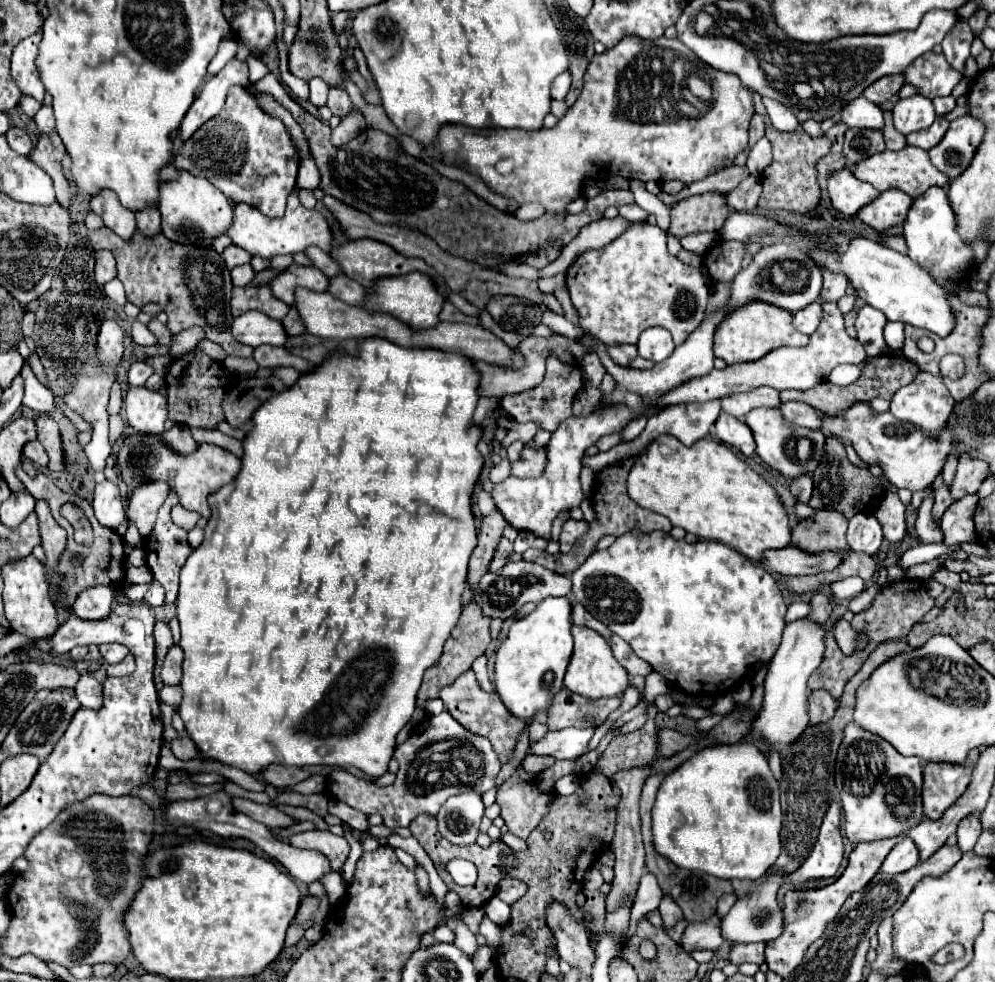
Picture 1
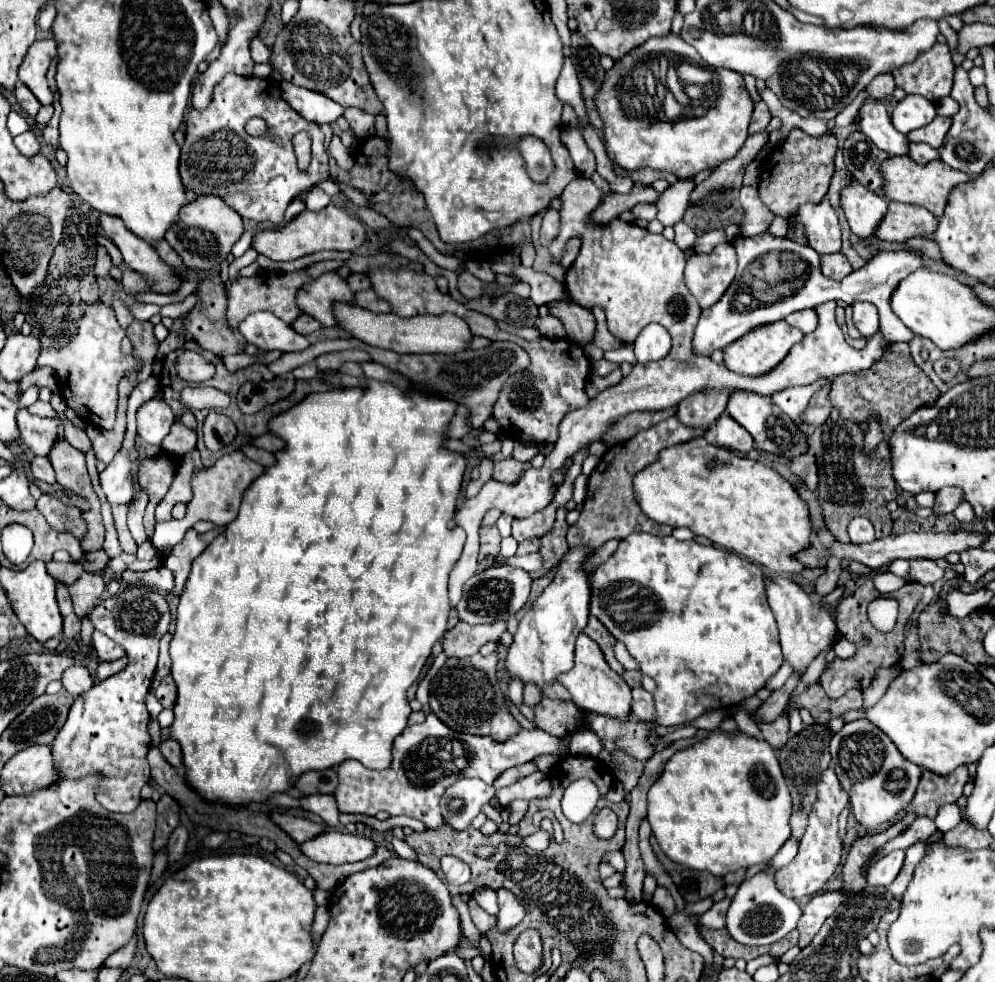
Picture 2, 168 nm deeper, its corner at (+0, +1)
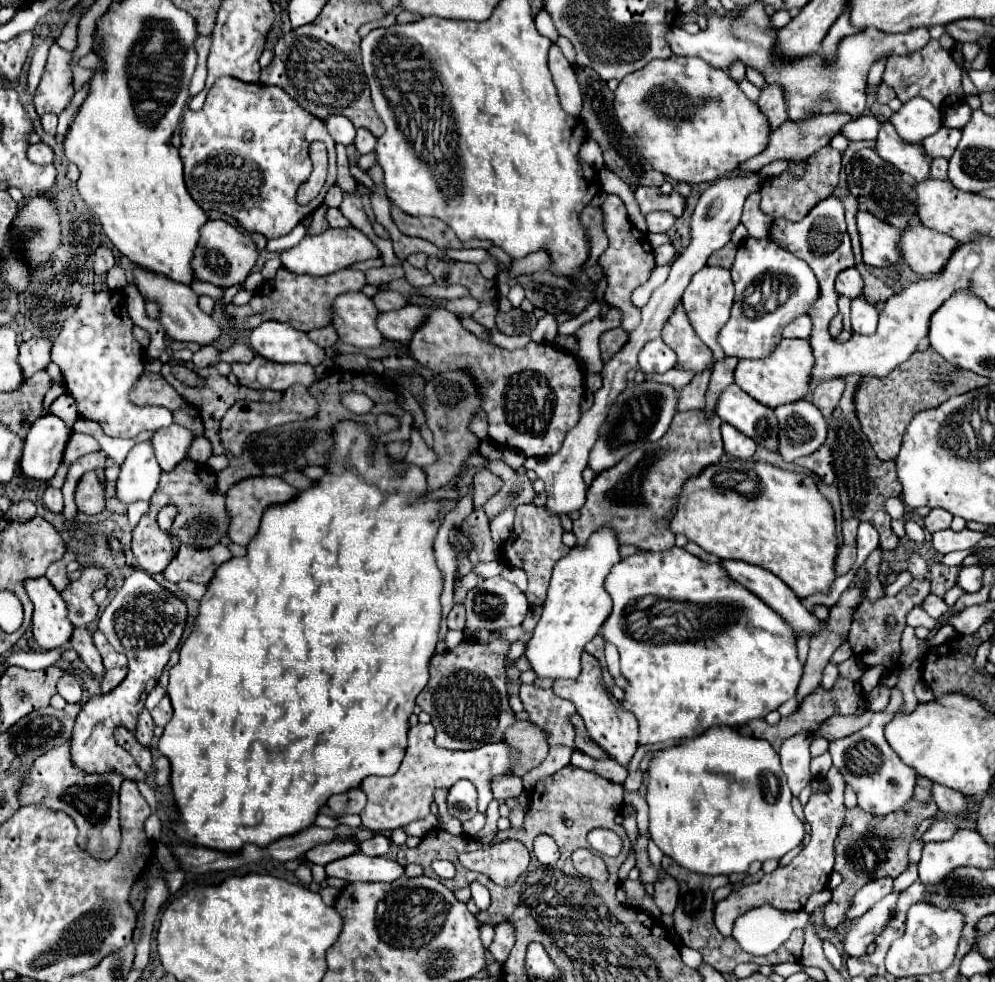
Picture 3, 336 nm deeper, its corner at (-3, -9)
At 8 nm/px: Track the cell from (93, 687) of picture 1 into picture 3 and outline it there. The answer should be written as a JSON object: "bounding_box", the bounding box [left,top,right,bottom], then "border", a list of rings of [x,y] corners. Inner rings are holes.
{"bounding_box":[58,673,82,703],"border":[[[64,673],[58,681],[58,693],[64,697],[66,703],[82,701],[82,685],[72,673]]]}

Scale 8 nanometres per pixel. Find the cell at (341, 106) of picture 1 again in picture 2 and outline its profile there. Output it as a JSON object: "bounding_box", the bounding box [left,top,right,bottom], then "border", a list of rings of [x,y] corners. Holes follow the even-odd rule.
{"bounding_box":[343,107,375,137],"border":[[[347,107],[343,111],[343,117],[349,121],[351,125],[351,131],[357,135],[357,137],[367,137],[373,133],[373,125],[375,125],[375,117],[357,109],[357,107]]]}

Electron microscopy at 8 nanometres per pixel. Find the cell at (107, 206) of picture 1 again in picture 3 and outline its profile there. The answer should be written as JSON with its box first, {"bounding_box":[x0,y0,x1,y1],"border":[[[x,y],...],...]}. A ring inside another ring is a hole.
{"bounding_box":[134,269,222,345],"border":[[[134,269],[134,283],[138,285],[140,293],[150,299],[156,301],[160,305],[160,321],[166,329],[166,333],[174,339],[174,341],[194,341],[198,345],[212,345],[220,339],[222,329],[218,327],[218,323],[200,311],[198,307],[198,293],[194,293],[190,287],[184,285],[176,285],[176,283],[166,283],[166,279],[160,279],[160,275],[148,275],[148,271],[136,271]]]}

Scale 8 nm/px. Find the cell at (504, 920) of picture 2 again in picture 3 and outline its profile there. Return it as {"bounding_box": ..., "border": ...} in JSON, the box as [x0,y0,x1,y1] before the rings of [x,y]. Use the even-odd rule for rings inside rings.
{"bounding_box":[488,923,514,965],"border":[[[500,923],[500,927],[496,927],[496,937],[494,937],[492,945],[488,947],[488,951],[492,953],[492,957],[498,965],[504,965],[512,945],[514,945],[512,927],[508,927],[508,923]]]}

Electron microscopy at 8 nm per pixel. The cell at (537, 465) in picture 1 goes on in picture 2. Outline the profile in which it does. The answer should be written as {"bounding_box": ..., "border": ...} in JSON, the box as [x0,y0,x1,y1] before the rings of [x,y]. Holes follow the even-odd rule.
{"bounding_box":[493,459,529,483],"border":[[[503,459],[503,461],[495,461],[495,471],[493,471],[493,479],[503,481],[503,483],[515,483],[525,471],[529,469],[529,463],[521,463],[511,459]]]}

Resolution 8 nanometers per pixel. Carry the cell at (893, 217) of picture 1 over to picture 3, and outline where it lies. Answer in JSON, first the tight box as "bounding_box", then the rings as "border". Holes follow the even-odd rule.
{"bounding_box":[900,225,958,277],"border":[[[924,225],[908,227],[908,231],[902,233],[900,241],[900,251],[904,255],[904,261],[912,267],[912,271],[924,277],[944,271],[956,247],[958,247],[956,239],[940,235]]]}

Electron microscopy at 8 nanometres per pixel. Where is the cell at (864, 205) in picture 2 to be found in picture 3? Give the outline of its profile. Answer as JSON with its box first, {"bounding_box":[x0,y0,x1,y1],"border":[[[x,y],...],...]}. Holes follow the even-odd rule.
{"bounding_box":[858,211,902,267],"border":[[[858,211],[858,231],[862,241],[864,263],[870,267],[890,267],[902,261],[900,253],[900,231],[888,227],[888,223],[880,223],[868,211]]]}

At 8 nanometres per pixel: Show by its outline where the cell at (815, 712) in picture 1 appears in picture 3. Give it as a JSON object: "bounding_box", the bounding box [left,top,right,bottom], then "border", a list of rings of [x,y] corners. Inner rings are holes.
{"bounding_box":[748,677,866,751],"border":[[[840,677],[840,679],[836,681],[834,689],[826,691],[826,689],[818,687],[816,691],[812,691],[812,693],[802,701],[802,709],[798,709],[798,711],[796,711],[794,715],[790,715],[790,717],[782,717],[780,723],[778,723],[776,727],[770,727],[764,719],[756,719],[756,721],[748,723],[748,727],[752,729],[754,737],[758,737],[758,739],[766,739],[766,741],[772,745],[774,751],[780,751],[782,741],[794,737],[796,733],[800,733],[800,731],[814,733],[814,731],[816,731],[826,719],[830,719],[832,715],[862,715],[864,709],[866,709],[864,697],[858,695],[858,693],[854,691],[854,683],[848,681],[848,679],[842,679],[842,677]],[[840,683],[842,683],[842,685],[840,685]],[[846,685],[848,685],[848,687],[846,687]]]}

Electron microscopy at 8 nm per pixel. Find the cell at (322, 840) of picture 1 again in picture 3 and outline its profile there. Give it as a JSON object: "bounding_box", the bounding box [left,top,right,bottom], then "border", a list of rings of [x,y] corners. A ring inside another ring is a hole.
{"bounding_box":[326,853,404,883],"border":[[[356,853],[356,855],[328,863],[326,875],[346,879],[350,883],[354,883],[354,881],[392,883],[404,875],[404,867],[394,859],[368,857],[364,853]]]}

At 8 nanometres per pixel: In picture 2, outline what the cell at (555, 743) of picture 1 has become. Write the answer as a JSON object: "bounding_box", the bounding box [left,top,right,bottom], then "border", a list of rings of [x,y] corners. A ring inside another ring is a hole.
{"bounding_box":[335,713,569,829],"border":[[[429,713],[427,719],[421,725],[411,725],[405,727],[405,731],[395,739],[393,743],[393,763],[385,771],[371,771],[363,767],[359,761],[343,761],[337,769],[337,789],[335,789],[335,799],[339,805],[339,811],[343,813],[361,813],[361,815],[377,815],[379,811],[387,811],[389,815],[407,815],[413,817],[421,823],[425,823],[429,829],[439,829],[443,827],[443,817],[439,813],[439,799],[445,793],[447,787],[451,787],[455,781],[465,779],[465,777],[477,777],[485,781],[487,785],[493,785],[493,781],[509,767],[523,765],[527,761],[533,761],[541,755],[557,755],[557,757],[567,757],[569,747],[563,745],[561,737],[553,737],[543,729],[521,729],[515,737],[509,741],[497,743],[491,737],[479,737],[479,735],[467,735],[467,733],[457,733],[449,729],[435,713]]]}

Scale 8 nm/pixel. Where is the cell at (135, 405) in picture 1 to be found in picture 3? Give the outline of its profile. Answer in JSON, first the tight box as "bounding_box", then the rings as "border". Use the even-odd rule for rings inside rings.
{"bounding_box":[152,423,194,471],"border":[[[172,423],[166,429],[160,429],[154,435],[152,445],[162,471],[172,471],[180,461],[184,461],[192,441],[194,441],[192,431],[178,423]]]}

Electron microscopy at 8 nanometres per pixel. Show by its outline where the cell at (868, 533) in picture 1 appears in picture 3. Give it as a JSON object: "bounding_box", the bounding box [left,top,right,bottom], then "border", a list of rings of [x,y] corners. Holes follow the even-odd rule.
{"bounding_box":[854,521,878,569],"border":[[[862,521],[858,527],[858,555],[854,561],[854,569],[860,569],[870,551],[874,551],[876,547],[878,547],[878,531],[870,523]]]}

